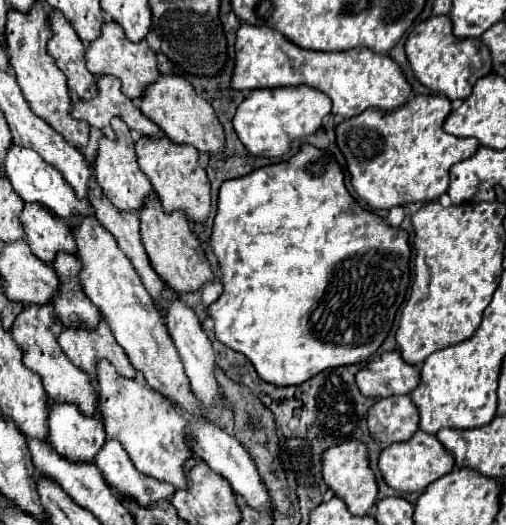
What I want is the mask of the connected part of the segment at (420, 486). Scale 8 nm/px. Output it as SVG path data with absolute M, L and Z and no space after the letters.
M418 431L408 443L394 443L394 445L386 447L380 453L378 467L380 467L382 475L384 475L384 481L392 489L404 491L404 493L412 493L412 491L424 491L436 479L452 473L454 457L452 457L450 451L444 449L444 445L436 439L436 435Z

